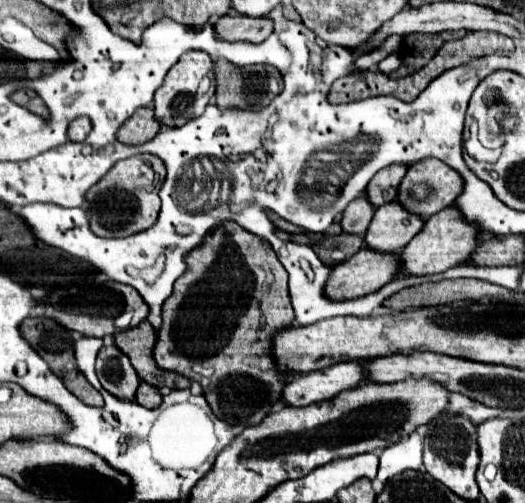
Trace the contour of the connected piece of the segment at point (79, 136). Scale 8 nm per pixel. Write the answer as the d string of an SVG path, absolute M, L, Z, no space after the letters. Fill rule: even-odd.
M78 117L78 119L74 119L74 121L70 123L70 127L68 127L68 137L70 137L70 141L80 141L80 143L82 143L82 141L88 137L90 129L92 129L90 119L88 119L88 117Z

